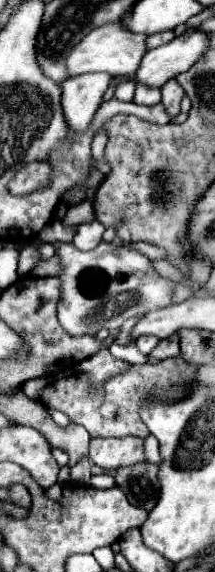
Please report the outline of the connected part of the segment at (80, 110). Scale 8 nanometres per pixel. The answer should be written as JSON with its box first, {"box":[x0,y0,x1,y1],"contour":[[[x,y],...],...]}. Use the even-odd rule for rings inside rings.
{"box":[62,73,106,131],"contour":[[[86,73],[62,83],[62,109],[70,129],[82,131],[90,125],[106,89],[104,73]]]}

